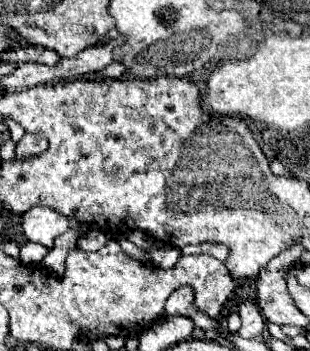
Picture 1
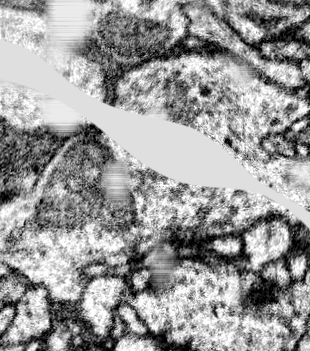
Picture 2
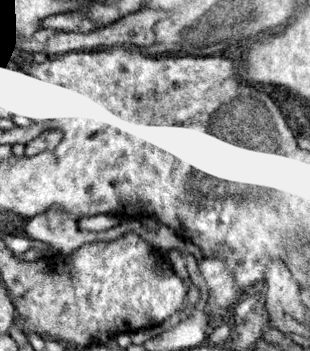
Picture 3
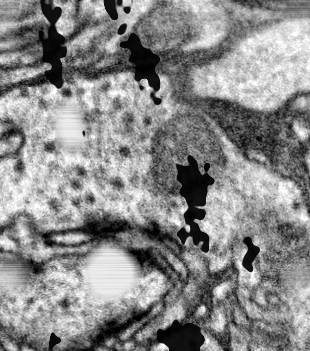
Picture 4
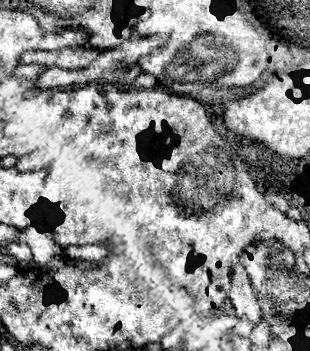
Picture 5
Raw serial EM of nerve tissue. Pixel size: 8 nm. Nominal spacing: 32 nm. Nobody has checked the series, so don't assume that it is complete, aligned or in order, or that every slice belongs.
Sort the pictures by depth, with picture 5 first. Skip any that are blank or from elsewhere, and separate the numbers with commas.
5, 4, 3, 2, 1

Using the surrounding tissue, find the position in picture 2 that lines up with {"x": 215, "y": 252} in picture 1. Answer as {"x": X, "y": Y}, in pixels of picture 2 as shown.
{"x": 91, "y": 274}

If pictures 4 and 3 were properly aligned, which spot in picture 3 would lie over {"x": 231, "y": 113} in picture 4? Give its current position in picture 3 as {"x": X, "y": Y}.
{"x": 291, "y": 100}

